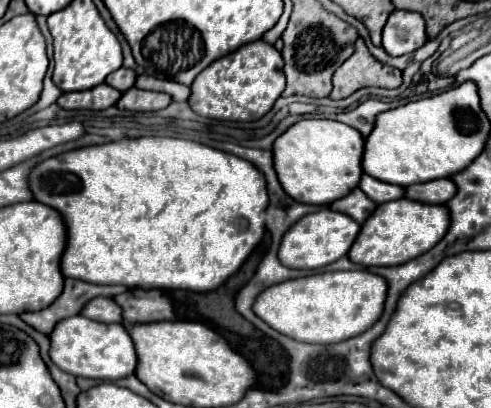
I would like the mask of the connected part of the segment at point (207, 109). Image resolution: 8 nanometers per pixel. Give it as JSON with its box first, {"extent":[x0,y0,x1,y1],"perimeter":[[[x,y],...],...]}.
{"extent":[189,39,285,121],"perimeter":[[[257,39],[205,67],[193,81],[189,105],[195,113],[209,119],[255,121],[273,107],[283,89],[285,75],[281,53],[263,39]]]}

